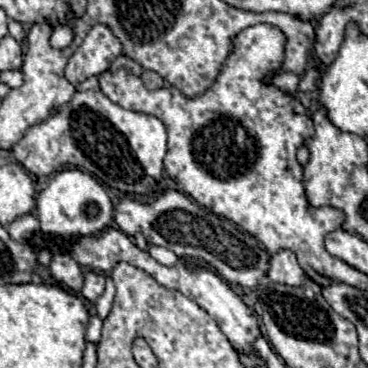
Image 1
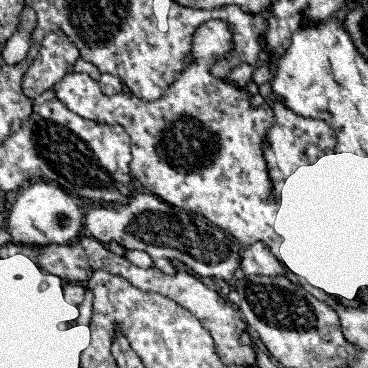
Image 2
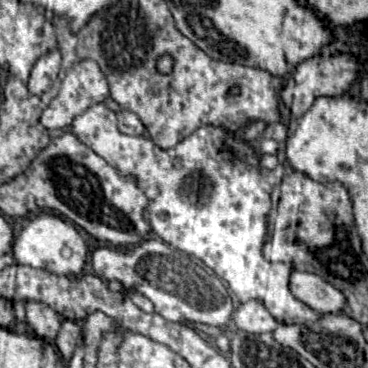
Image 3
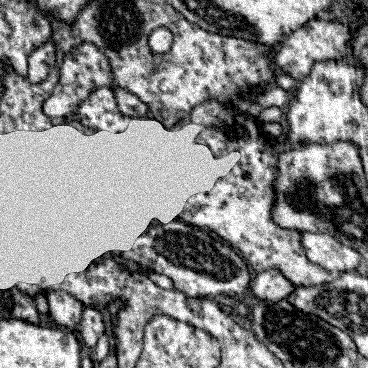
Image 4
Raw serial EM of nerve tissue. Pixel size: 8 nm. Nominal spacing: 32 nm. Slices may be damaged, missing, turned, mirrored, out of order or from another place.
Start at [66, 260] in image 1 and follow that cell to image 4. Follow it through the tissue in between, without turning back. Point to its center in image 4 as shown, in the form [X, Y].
[65, 308]

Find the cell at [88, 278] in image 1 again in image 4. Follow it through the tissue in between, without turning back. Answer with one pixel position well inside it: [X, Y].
[91, 326]

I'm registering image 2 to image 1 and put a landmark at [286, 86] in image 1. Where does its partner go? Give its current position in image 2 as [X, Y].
[242, 76]

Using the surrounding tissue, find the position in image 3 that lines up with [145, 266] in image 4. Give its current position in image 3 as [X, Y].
[129, 287]

